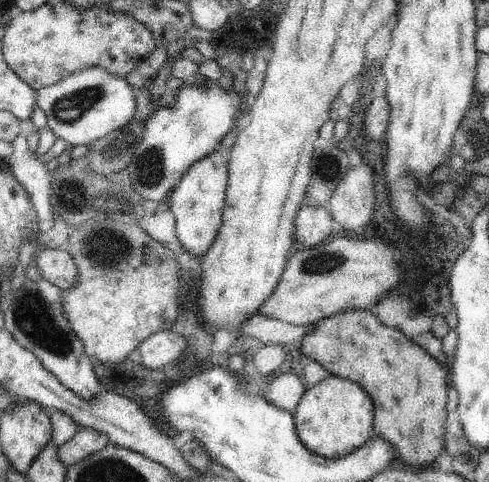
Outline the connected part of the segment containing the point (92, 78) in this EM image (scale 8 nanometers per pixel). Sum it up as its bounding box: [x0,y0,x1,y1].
[36,67,138,146]

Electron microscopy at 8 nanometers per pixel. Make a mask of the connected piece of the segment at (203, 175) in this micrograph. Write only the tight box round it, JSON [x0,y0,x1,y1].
[167,150,229,256]

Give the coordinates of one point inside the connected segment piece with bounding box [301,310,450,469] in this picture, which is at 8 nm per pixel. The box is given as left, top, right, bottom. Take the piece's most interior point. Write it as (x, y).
(386, 363)

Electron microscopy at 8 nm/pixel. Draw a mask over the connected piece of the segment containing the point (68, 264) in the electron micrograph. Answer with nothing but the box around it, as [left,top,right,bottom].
[37,248,79,291]

